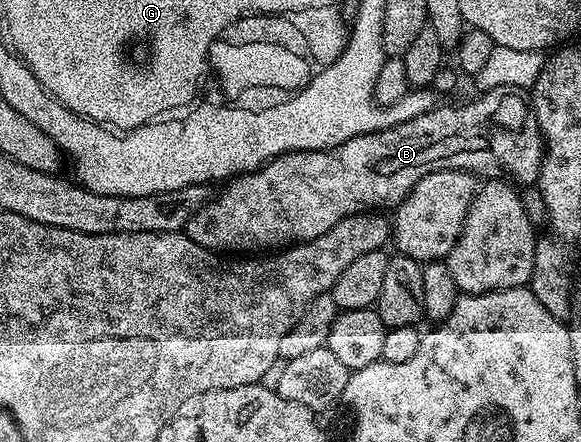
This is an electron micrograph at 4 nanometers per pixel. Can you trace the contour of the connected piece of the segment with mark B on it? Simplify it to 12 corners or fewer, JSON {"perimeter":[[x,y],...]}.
{"perimeter":[[524,95],[294,150],[226,183],[186,235],[216,252],[308,242],[463,170],[527,188]]}

